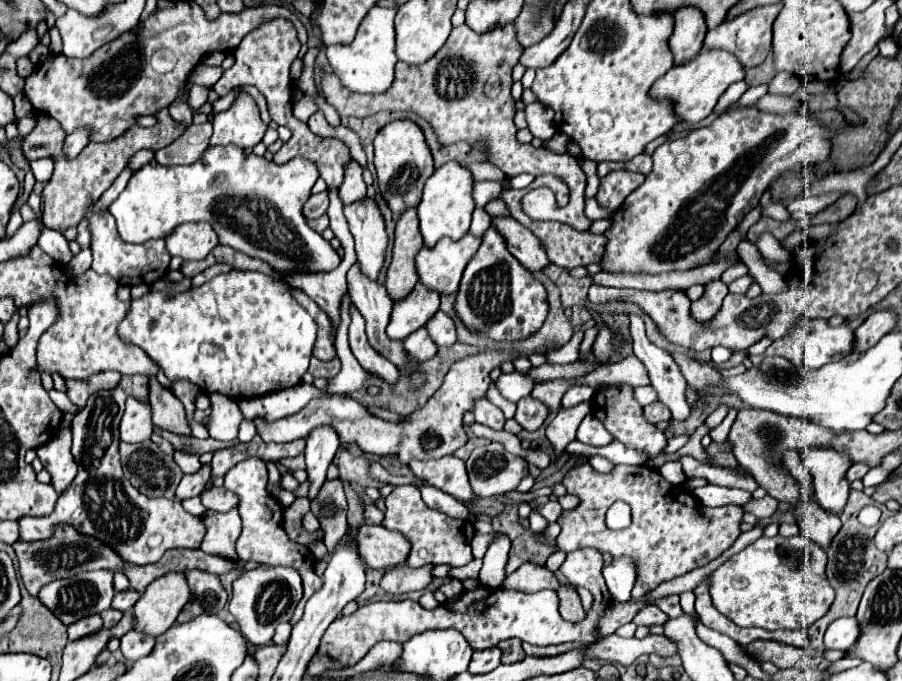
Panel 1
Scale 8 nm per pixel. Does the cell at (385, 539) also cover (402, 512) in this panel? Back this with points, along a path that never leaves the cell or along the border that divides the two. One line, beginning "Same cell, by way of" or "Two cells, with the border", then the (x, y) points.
Two cells, with the border (381, 525), (387, 528), (387, 530), (400, 532), (411, 541), (411, 553), (406, 563)

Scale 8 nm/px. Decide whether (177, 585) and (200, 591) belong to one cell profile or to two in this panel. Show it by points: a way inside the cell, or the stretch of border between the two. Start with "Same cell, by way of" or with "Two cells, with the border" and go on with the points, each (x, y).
Two cells, with the border (176, 623), (177, 618), (181, 613), (181, 610), (187, 605), (187, 602), (190, 602), (191, 599), (191, 589), (189, 588), (185, 573)

